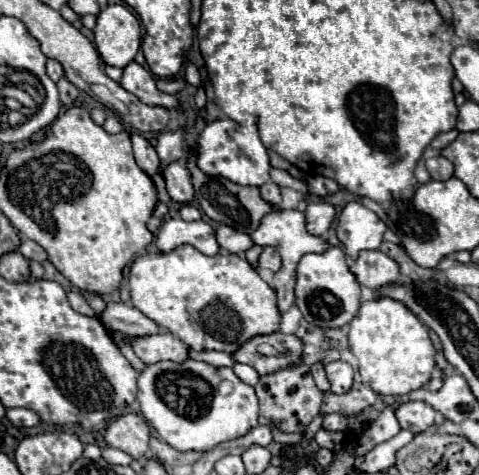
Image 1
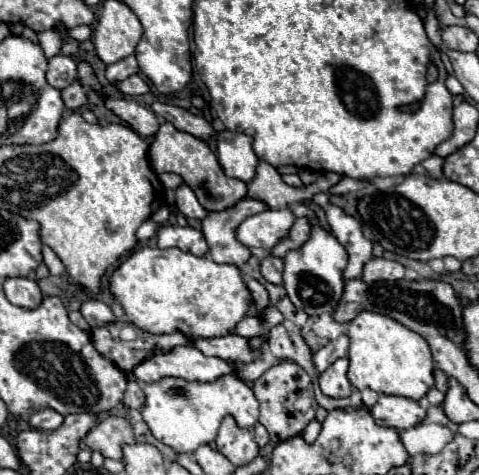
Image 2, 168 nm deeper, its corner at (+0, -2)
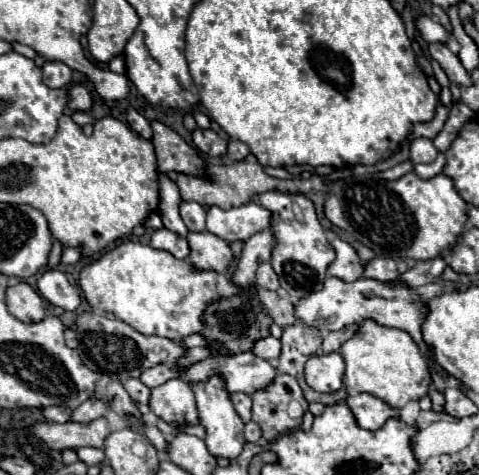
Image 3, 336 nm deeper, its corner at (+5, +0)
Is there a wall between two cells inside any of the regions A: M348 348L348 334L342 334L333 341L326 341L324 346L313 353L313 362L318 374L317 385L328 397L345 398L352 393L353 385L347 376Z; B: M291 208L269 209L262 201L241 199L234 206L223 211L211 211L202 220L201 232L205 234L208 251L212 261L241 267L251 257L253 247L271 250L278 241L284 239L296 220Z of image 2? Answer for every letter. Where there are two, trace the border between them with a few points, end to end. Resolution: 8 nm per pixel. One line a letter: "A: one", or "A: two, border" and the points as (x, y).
A: two, border (346, 356), (336, 358), (318, 375)
B: two, border (268, 209), (250, 214), (234, 231), (235, 236), (249, 249)

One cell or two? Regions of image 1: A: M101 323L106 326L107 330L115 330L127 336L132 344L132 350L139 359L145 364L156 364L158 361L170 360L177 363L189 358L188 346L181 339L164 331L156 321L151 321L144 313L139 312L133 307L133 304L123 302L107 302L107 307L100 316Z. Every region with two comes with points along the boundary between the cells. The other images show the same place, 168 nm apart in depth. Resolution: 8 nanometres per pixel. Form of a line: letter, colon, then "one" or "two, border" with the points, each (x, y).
A: two, border (163, 331), (134, 335), (129, 340)

